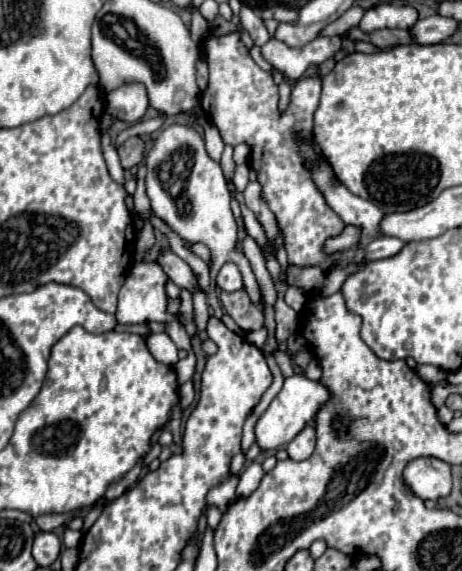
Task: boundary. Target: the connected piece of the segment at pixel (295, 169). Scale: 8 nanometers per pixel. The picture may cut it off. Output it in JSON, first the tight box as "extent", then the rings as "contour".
{"extent":[201,32,343,270],"contour":[[[237,32],[223,36],[207,34],[201,42],[205,60],[209,66],[209,86],[201,96],[201,108],[207,112],[211,122],[219,128],[219,134],[225,144],[249,144],[251,146],[251,166],[257,170],[257,180],[263,186],[263,198],[279,220],[279,226],[285,234],[285,248],[289,254],[289,264],[299,266],[321,266],[327,270],[339,254],[323,254],[323,238],[339,234],[343,230],[343,220],[327,206],[325,198],[315,190],[309,170],[301,164],[303,160],[313,158],[309,144],[297,146],[295,132],[311,136],[313,112],[319,106],[321,96],[321,76],[325,76],[335,60],[327,60],[319,66],[319,78],[307,78],[293,86],[291,106],[285,114],[279,114],[277,86],[273,76],[255,66],[249,50],[241,42]]]}

